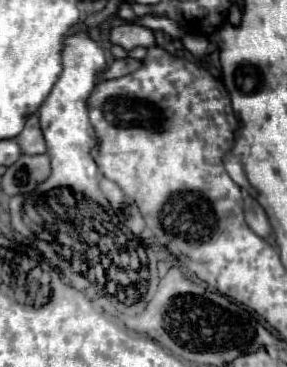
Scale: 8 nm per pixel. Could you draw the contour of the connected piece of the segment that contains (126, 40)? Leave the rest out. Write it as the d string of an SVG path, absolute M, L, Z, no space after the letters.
M119 24L111 28L111 44L117 44L125 50L133 50L137 46L149 48L156 44L153 32L139 24Z

